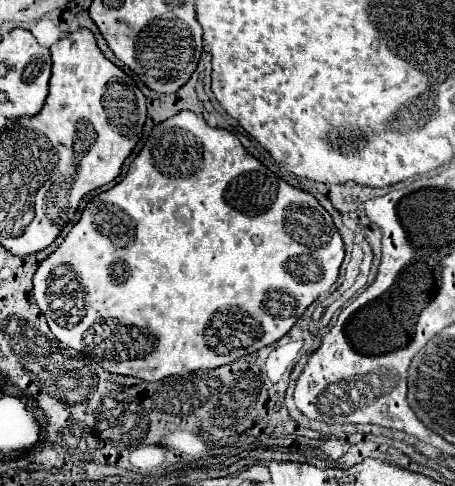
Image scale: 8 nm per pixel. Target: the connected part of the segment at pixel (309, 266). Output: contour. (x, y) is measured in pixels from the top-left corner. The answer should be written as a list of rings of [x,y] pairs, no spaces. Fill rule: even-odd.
[[[182,110],[176,116],[156,124],[148,144],[144,144],[140,154],[132,160],[126,178],[102,194],[104,196],[94,196],[92,202],[88,202],[88,206],[82,210],[80,220],[66,234],[58,250],[38,264],[38,270],[34,274],[34,300],[42,308],[42,314],[46,316],[52,334],[60,342],[72,346],[78,352],[88,354],[94,362],[98,362],[104,370],[112,374],[126,374],[148,382],[156,382],[172,374],[190,374],[194,370],[218,368],[246,354],[252,354],[280,340],[302,316],[302,312],[320,294],[332,288],[332,284],[338,278],[340,264],[344,260],[344,242],[332,222],[332,216],[318,204],[318,200],[312,194],[298,190],[286,184],[282,178],[274,176],[264,164],[260,164],[252,154],[246,152],[246,148],[234,134],[222,128],[208,126],[190,110]],[[112,238],[122,238],[122,246],[116,246]]]

